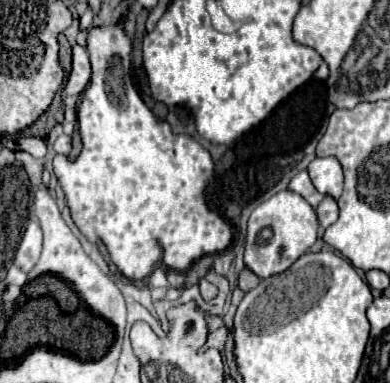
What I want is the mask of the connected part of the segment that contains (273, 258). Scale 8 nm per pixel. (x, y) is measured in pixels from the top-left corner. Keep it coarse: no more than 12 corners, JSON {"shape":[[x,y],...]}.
{"shape":[[285,189],[249,217],[245,265],[283,273],[319,237],[315,209]]}

